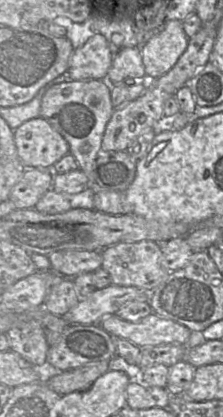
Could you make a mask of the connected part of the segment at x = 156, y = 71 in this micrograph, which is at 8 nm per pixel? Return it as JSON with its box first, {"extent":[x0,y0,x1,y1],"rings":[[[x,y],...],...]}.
{"extent":[140,20,188,79],"rings":[[[166,20],[162,30],[140,47],[147,79],[156,79],[168,72],[187,48],[188,40],[182,21]]]}

